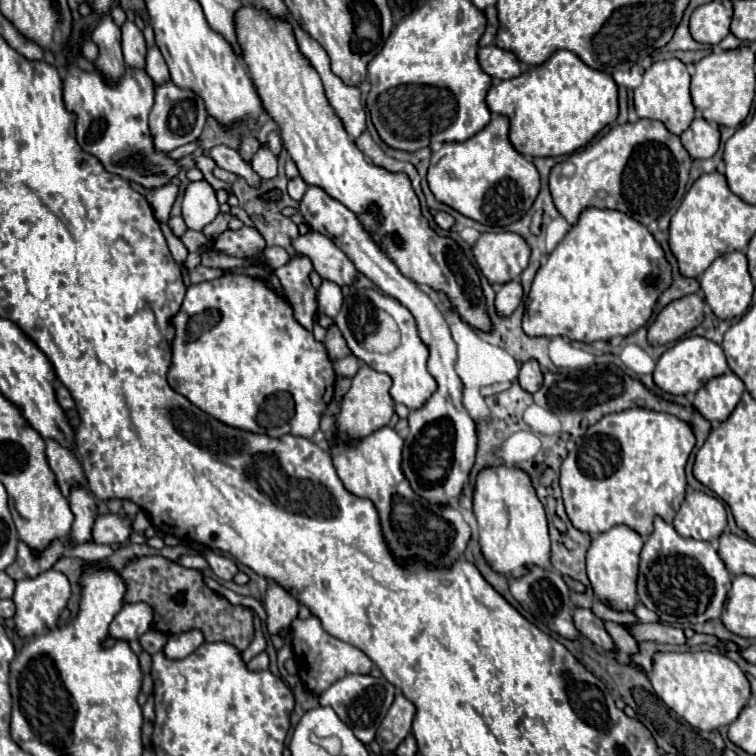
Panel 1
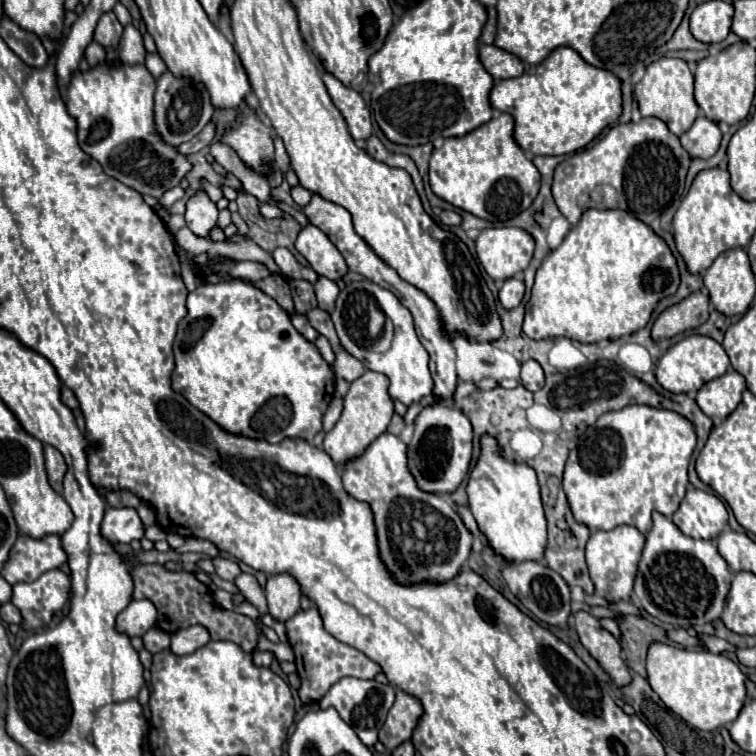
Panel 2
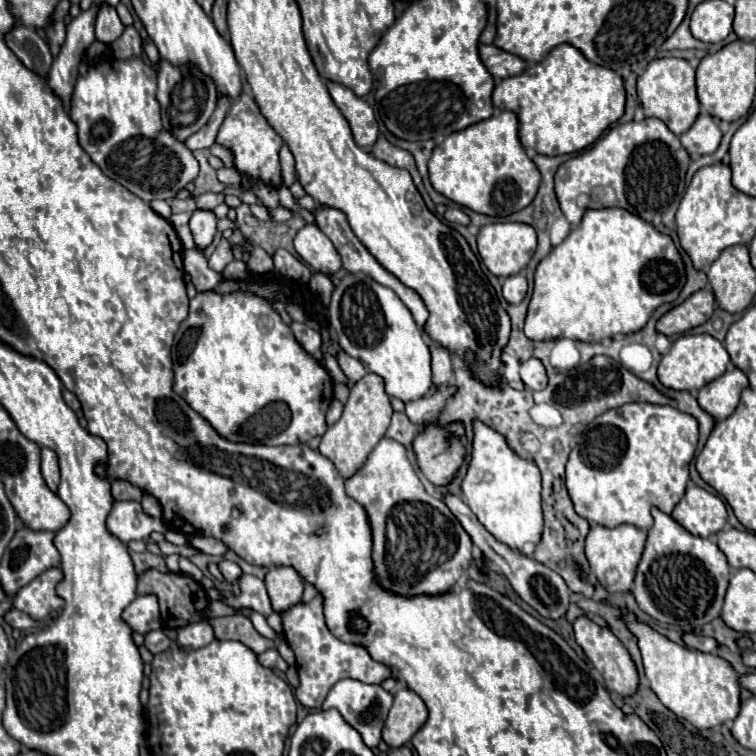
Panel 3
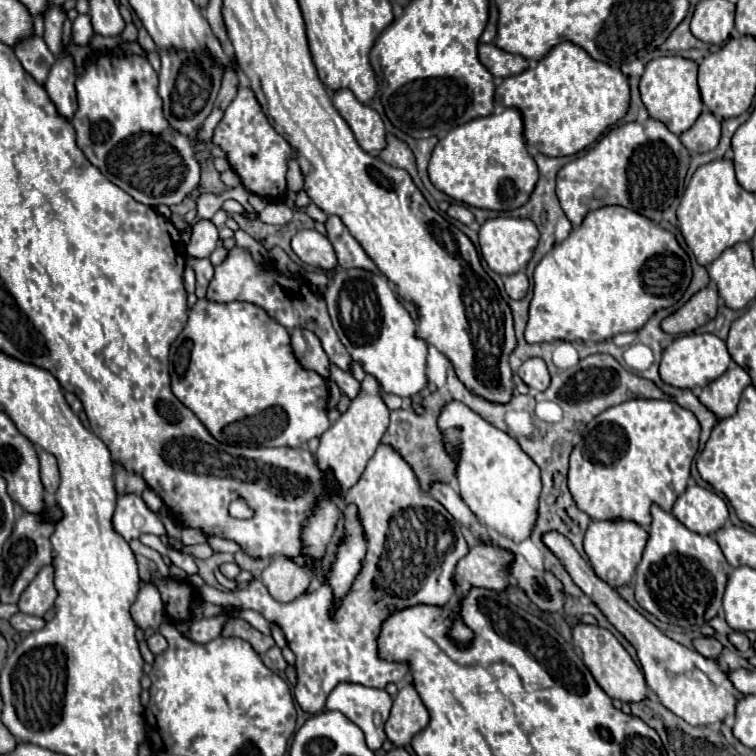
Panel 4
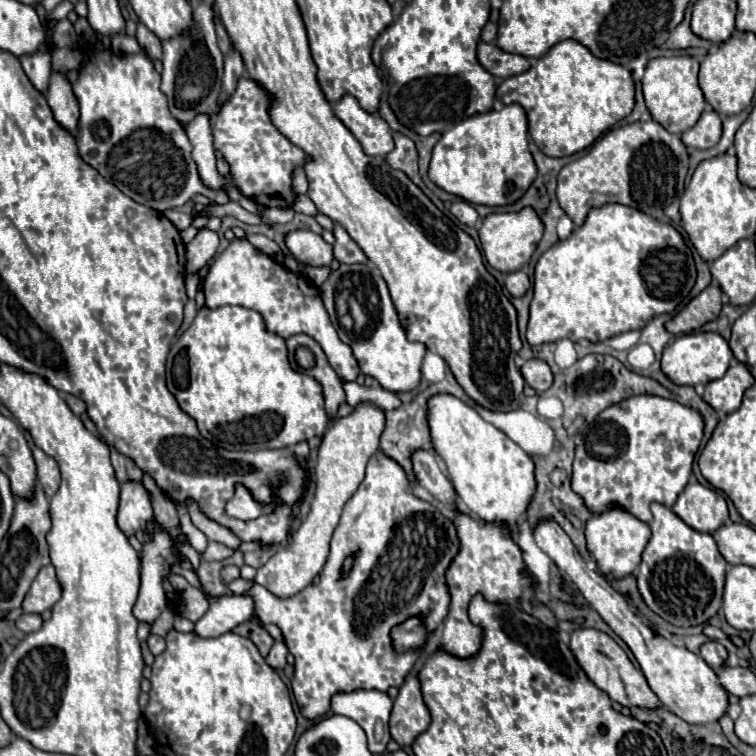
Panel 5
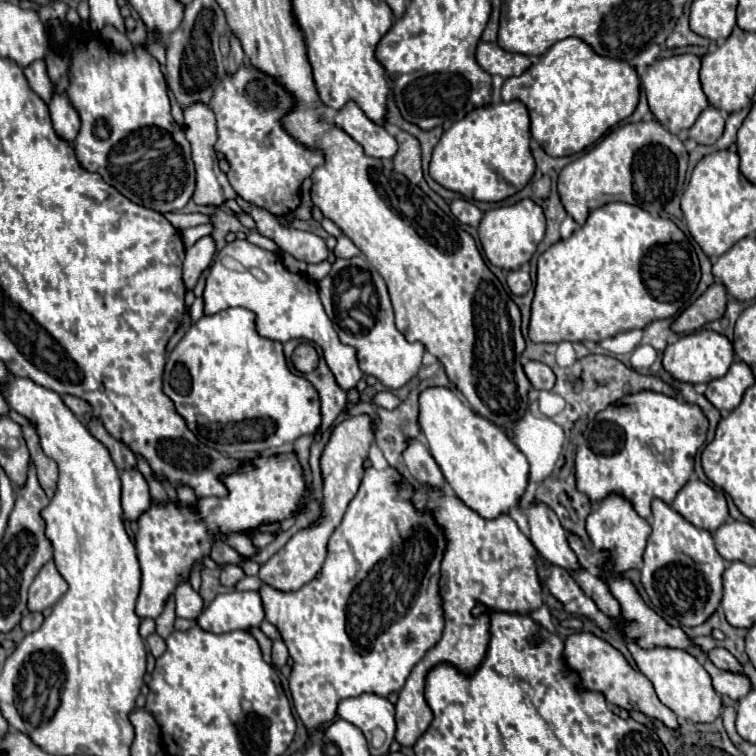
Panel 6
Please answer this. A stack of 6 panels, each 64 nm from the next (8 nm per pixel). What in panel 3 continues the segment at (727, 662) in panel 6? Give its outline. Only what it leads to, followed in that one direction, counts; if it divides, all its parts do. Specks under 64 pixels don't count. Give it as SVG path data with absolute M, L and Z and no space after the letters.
M684 634L684 642L688 648L700 650L700 652L716 652L718 650L718 642L714 638L702 636L702 634Z

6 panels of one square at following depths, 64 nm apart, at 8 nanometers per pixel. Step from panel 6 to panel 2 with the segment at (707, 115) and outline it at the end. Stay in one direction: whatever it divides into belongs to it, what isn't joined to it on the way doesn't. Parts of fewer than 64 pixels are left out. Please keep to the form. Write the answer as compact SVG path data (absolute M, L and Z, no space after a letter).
M704 114L696 118L692 128L680 136L680 142L692 158L710 158L716 154L722 140L722 132L714 120L708 120Z

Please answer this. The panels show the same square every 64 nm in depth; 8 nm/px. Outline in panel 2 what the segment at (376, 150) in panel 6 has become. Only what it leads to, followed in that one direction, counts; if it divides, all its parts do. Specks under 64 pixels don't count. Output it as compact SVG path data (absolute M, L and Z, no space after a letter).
M318 64L318 68L322 72L322 80L328 88L332 102L346 118L346 124L348 124L352 138L356 142L360 142L360 140L366 142L368 136L372 136L372 116L370 116L370 110L368 110L364 98L356 90L346 88L340 80L336 80L332 74L328 74L320 64Z

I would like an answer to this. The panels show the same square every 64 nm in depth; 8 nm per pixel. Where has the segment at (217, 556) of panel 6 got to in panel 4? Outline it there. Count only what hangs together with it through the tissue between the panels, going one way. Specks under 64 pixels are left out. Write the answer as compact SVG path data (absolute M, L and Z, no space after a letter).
M200 544L200 546L186 546L184 548L184 552L186 554L190 554L192 558L210 558L210 556L214 556L214 550L212 550L212 546L210 544Z

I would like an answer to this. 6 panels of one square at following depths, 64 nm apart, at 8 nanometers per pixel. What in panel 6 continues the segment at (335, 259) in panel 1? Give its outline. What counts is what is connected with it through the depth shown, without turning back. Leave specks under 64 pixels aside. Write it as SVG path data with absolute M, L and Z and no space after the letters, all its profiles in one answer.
M236 198L236 202L254 218L256 230L262 236L270 238L282 252L294 256L296 260L308 262L308 264L316 264L316 262L326 260L328 248L326 248L326 242L320 236L316 236L312 232L288 228L274 214L270 214L262 208L252 208L242 198Z

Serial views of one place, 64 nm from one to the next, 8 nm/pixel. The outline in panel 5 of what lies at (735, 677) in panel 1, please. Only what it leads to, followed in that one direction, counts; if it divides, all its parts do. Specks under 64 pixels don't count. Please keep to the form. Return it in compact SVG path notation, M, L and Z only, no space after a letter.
M544 518L534 528L534 540L538 548L550 556L550 560L558 566L562 574L566 574L574 586L580 590L580 594L586 598L586 602L604 618L604 622L628 644L634 658L640 664L640 670L644 672L650 688L656 692L660 702L676 716L686 720L688 724L706 724L716 722L726 714L728 708L728 694L724 688L720 688L718 678L714 670L704 662L704 658L696 656L694 652L676 646L672 640L664 636L656 636L652 628L628 606L626 598L616 592L608 580L592 566L588 566L582 556L578 554L576 546L568 538L568 534L556 524L552 518Z

